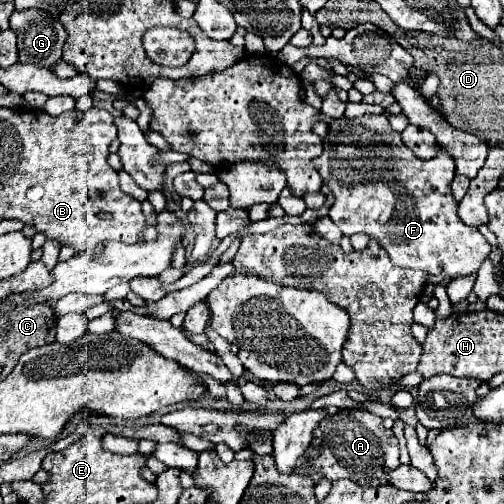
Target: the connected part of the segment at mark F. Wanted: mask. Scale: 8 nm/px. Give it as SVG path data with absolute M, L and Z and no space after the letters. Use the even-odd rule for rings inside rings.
M364 114L358 118L342 116L332 120L328 124L328 136L322 138L322 142L324 142L324 154L314 160L314 166L324 178L324 184L330 188L330 192L336 198L328 216L342 230L344 236L352 236L356 232L368 232L368 236L376 238L384 246L394 266L420 268L432 276L444 276L444 278L468 276L478 272L480 264L490 254L492 246L480 232L474 232L472 228L464 226L456 214L458 202L452 198L450 192L450 182L456 174L452 156L448 156L440 148L438 156L428 162L420 158L412 158L400 134L390 128L388 118L374 116L374 114ZM384 174L390 174L394 182L384 180Z

